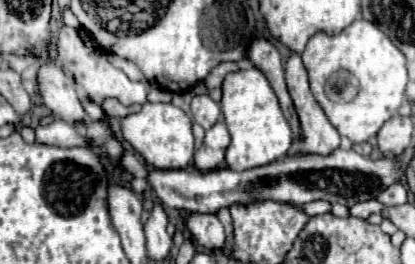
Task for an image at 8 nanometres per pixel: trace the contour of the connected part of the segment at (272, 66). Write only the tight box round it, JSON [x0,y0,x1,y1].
[246,38,300,138]

